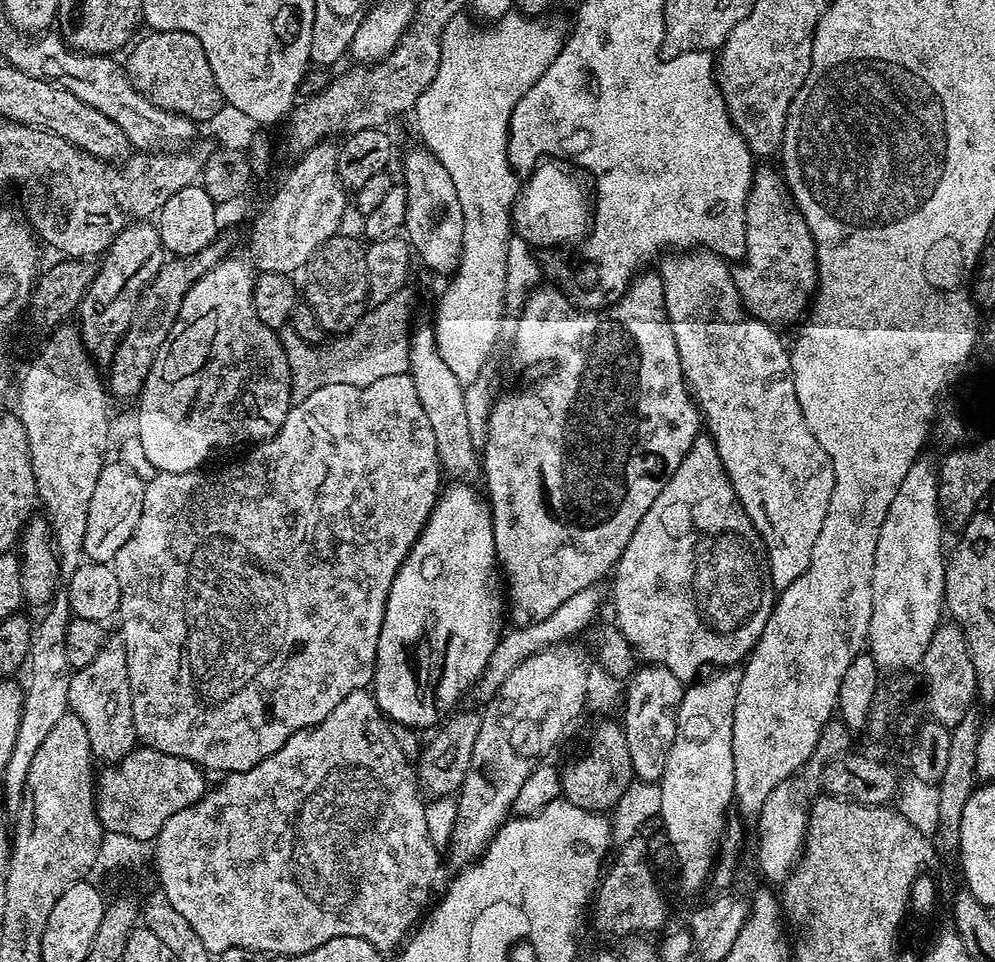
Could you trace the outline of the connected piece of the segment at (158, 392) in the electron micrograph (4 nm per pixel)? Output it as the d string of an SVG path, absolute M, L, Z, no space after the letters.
M229 255L221 260L205 276L198 278L198 282L194 282L194 286L190 286L186 298L182 298L182 306L178 310L174 326L166 338L164 348L158 350L158 358L154 358L154 366L150 366L150 374L146 378L144 389L141 390L138 397L140 409L136 412L134 434L142 442L144 451L149 456L150 462L154 462L157 472L194 472L203 469L207 465L204 463L215 452L220 452L223 448L230 447L231 444L240 444L243 440L252 440L248 442L268 440L274 434L278 434L278 430L282 430L282 422L286 422L286 414L292 409L294 403L292 398L292 375L290 374L284 343L281 342L277 329L266 326L258 318L254 306L254 286L258 275L257 269L251 259L245 258L243 260L240 256L231 256Z

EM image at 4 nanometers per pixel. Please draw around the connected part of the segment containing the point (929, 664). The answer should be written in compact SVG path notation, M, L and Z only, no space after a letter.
M954 622L941 623L934 638L930 638L930 646L926 646L926 654L921 658L918 668L919 671L924 671L924 696L928 699L928 712L932 715L929 717L935 723L947 728L952 729L954 726L958 726L958 722L962 722L962 718L966 718L966 714L973 711L975 704L972 703L977 703L978 700L974 662L970 658L964 631Z

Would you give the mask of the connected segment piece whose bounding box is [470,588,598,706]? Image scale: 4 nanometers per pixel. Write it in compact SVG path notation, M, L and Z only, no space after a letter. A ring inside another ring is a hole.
M595 589L579 591L571 598L566 598L549 618L544 618L542 622L531 623L530 626L511 627L500 637L498 646L490 656L490 661L483 668L482 674L472 684L470 698L478 702L477 705L483 706L492 700L494 694L501 688L502 683L510 676L510 671L515 666L521 665L526 658L532 657L542 649L548 648L552 644L559 644L573 639L578 632L584 628L589 629L592 621L598 612L598 598Z

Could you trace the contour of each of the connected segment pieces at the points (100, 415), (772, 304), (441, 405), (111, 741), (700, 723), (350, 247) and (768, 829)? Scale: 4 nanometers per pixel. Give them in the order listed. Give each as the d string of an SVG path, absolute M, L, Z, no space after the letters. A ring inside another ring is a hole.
M61 326L52 329L48 340L40 348L40 353L33 358L28 364L28 369L24 372L24 377L20 380L20 409L18 415L22 426L26 426L26 438L30 442L30 462L34 470L34 478L36 479L36 495L39 505L43 508L43 515L46 517L48 524L52 527L52 543L56 550L58 558L58 566L60 567L60 579L67 582L71 575L78 570L80 564L86 560L84 554L84 543L86 542L86 514L90 514L90 497L94 495L94 482L98 482L98 474L102 474L106 457L104 451L108 448L108 400L109 393L106 391L105 381L102 379L102 372L94 363L88 351L84 349L84 344L80 340L80 333L75 327Z
M772 168L755 169L752 193L748 196L744 211L744 233L746 234L744 258L732 268L732 277L738 288L740 301L751 316L762 322L773 326L792 323L795 325L805 315L818 287L816 247L802 214L790 207L790 196L786 191L783 175L777 169L776 172Z
M431 323L420 324L411 329L410 362L408 367L414 382L414 390L418 390L418 402L422 402L422 410L426 410L426 419L430 421L430 430L434 430L436 443L436 459L443 471L448 472L456 482L472 482L481 475L482 460L478 455L478 444L472 441L472 420L468 417L468 400L464 397L466 388L459 384L446 362L439 353L435 330Z
M109 639L86 667L73 671L68 707L71 712L78 714L78 718L82 718L82 724L90 734L92 755L97 761L105 760L102 762L108 766L118 765L137 747L126 650L119 639Z
M733 666L713 671L684 689L684 697L676 715L676 733L670 754L666 758L666 770L659 786L662 790L662 810L659 823L664 823L662 834L669 840L677 854L675 871L680 874L680 884L688 892L696 892L709 883L713 867L718 859L724 830L730 819L728 807L733 807L734 794L734 750L732 749L732 727L734 726L734 706L738 702L738 686L741 669Z
M332 236L313 254L302 272L302 300L314 310L325 333L343 334L364 317L368 303L368 279L363 243L353 236Z
M787 780L779 784L766 798L766 806L762 806L759 816L754 821L756 827L756 868L776 886L783 885L796 867L796 862L804 851L804 839L808 833L809 805L804 804L804 796L796 782Z

